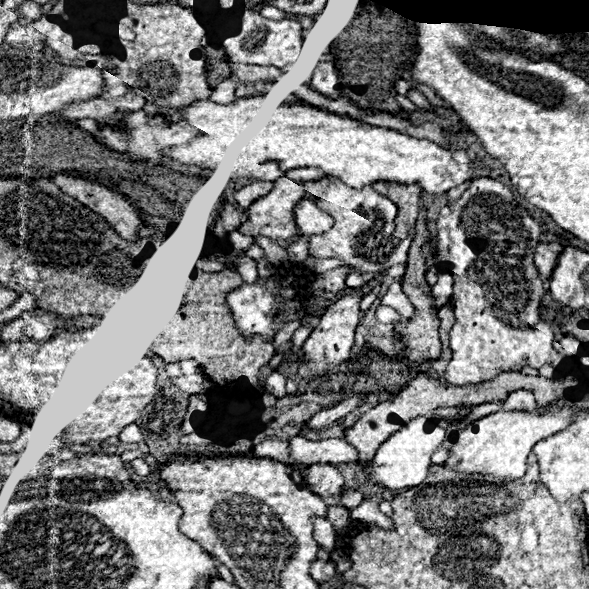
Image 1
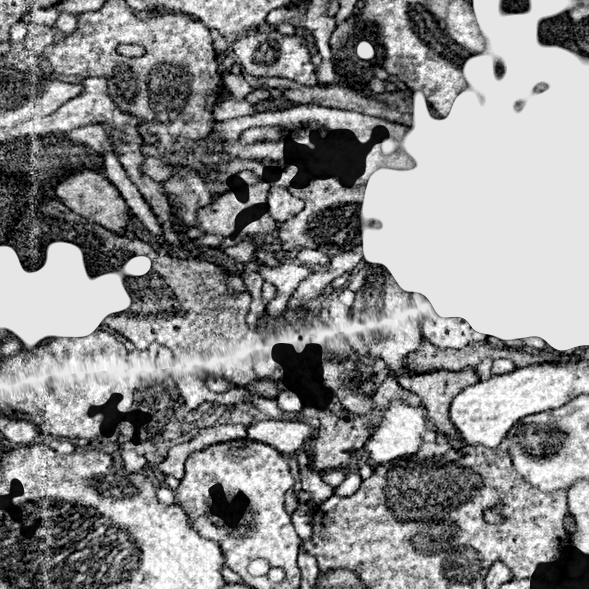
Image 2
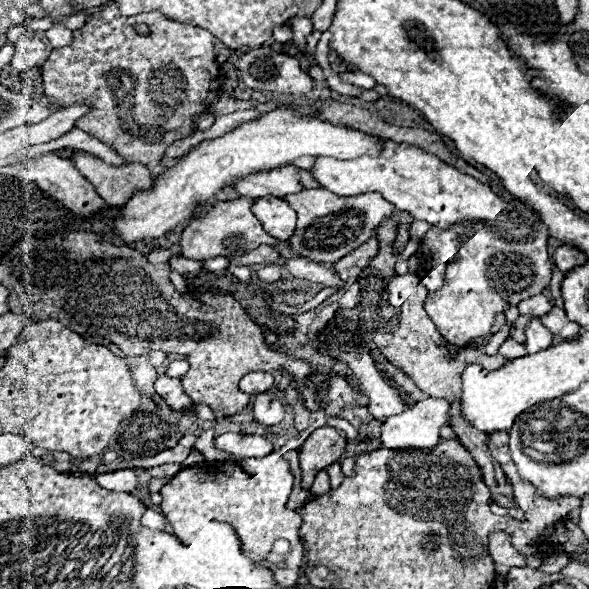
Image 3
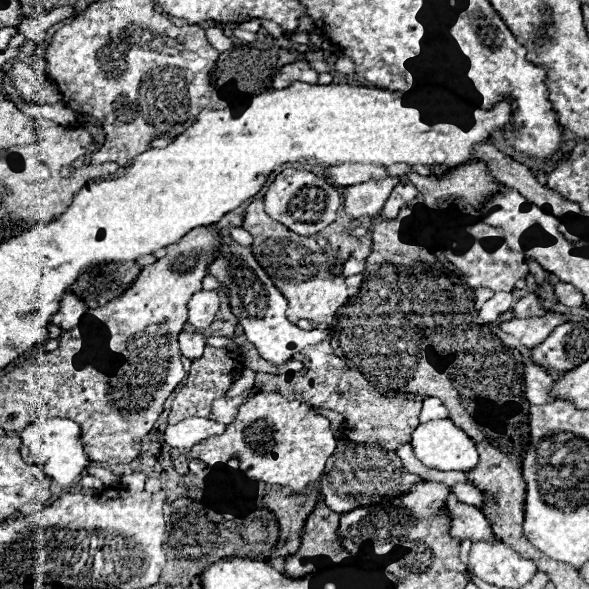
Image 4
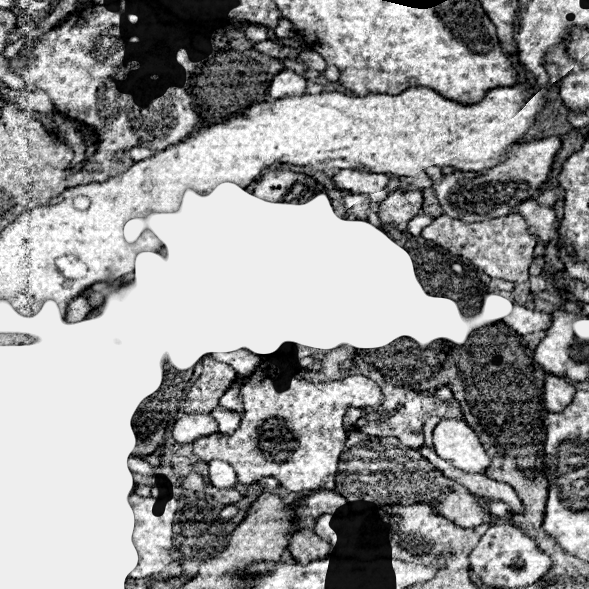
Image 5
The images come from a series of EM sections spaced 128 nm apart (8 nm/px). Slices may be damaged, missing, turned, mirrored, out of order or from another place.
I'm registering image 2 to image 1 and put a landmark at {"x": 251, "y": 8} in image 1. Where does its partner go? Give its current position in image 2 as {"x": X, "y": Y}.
{"x": 258, "y": 18}

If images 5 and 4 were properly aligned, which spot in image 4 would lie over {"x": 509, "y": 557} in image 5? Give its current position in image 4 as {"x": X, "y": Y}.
{"x": 498, "y": 563}

